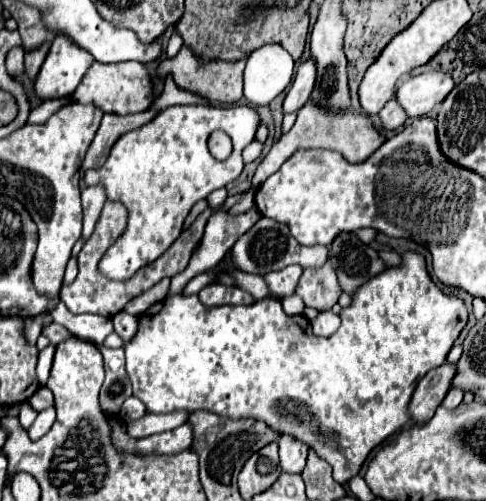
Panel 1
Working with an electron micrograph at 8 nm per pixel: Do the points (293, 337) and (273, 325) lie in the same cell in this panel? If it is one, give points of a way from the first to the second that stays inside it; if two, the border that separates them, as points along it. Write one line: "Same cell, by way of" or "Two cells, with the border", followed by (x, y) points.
Same cell, by way of (280, 333)

